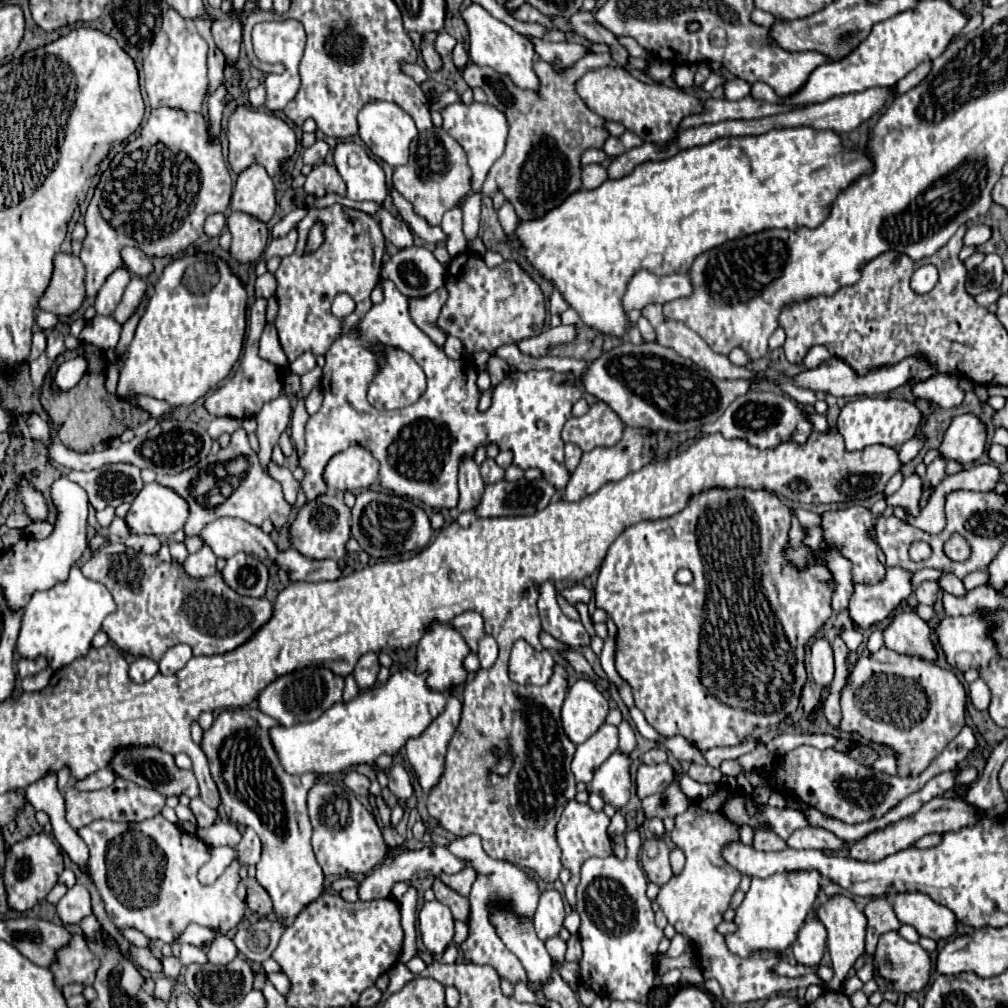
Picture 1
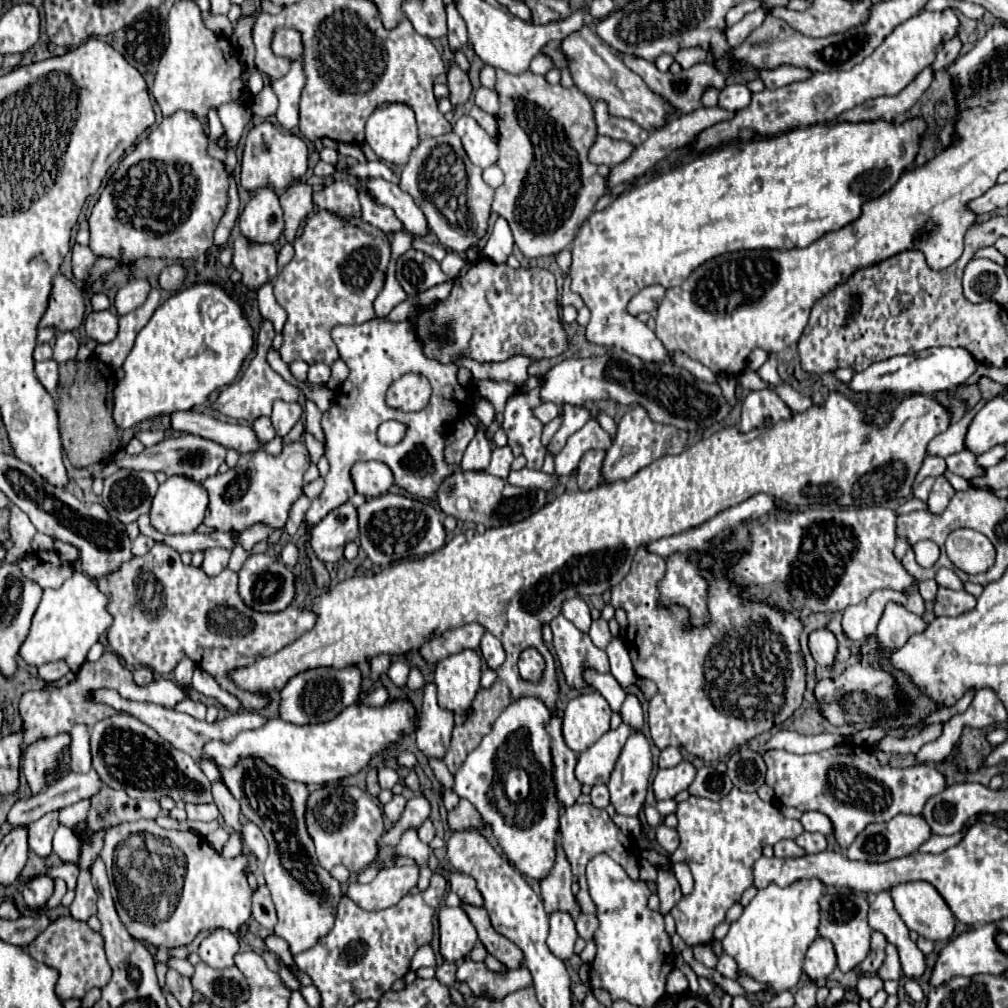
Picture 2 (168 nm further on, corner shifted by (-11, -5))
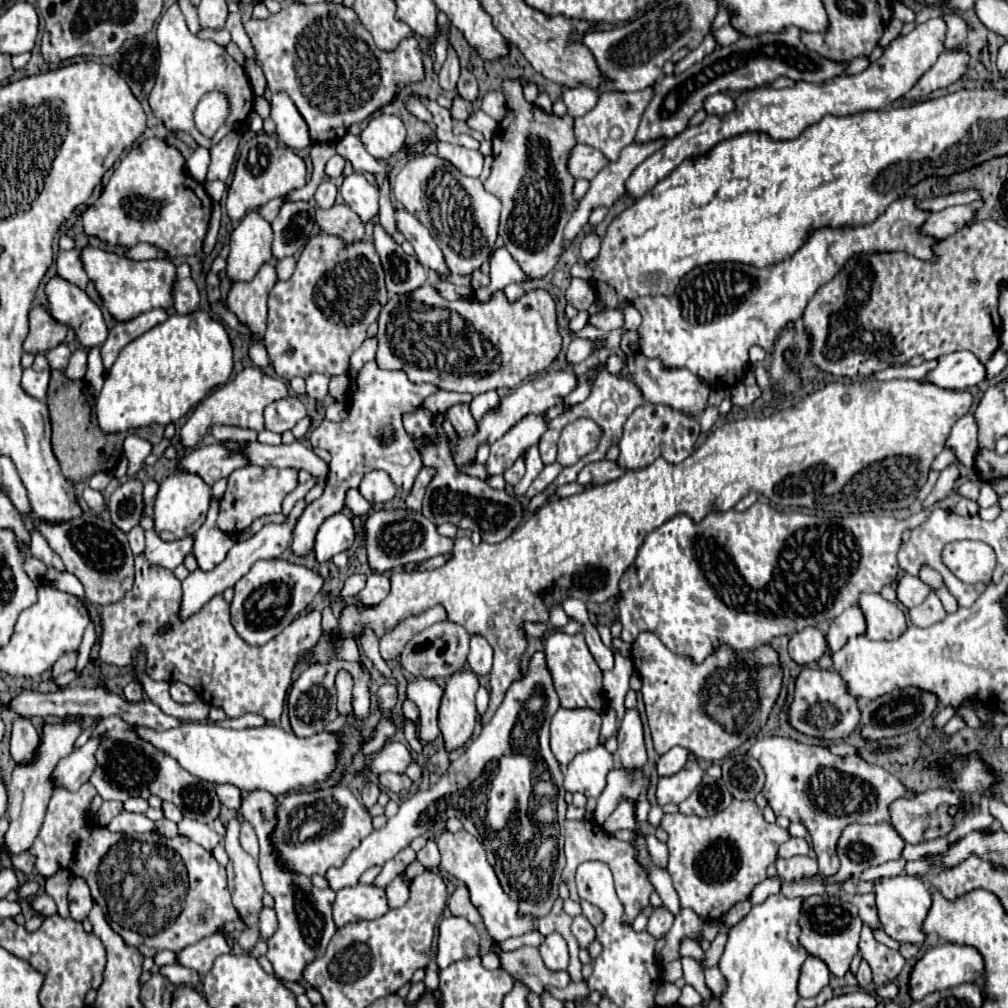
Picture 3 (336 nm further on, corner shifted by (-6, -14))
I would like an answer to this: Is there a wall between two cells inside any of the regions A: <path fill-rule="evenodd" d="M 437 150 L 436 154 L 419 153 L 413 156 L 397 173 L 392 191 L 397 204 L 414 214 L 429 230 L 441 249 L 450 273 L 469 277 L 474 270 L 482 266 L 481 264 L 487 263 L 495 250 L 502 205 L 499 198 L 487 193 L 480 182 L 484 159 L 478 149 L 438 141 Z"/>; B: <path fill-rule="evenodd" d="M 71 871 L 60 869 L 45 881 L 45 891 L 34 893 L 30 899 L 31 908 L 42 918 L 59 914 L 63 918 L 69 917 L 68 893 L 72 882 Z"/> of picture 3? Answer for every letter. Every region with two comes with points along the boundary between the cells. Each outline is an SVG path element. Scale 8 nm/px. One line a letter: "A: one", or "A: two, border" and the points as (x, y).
A: two, border (437, 153), (450, 161), (462, 173), (478, 177)
B: two, border (44, 892), (54, 901), (58, 913)

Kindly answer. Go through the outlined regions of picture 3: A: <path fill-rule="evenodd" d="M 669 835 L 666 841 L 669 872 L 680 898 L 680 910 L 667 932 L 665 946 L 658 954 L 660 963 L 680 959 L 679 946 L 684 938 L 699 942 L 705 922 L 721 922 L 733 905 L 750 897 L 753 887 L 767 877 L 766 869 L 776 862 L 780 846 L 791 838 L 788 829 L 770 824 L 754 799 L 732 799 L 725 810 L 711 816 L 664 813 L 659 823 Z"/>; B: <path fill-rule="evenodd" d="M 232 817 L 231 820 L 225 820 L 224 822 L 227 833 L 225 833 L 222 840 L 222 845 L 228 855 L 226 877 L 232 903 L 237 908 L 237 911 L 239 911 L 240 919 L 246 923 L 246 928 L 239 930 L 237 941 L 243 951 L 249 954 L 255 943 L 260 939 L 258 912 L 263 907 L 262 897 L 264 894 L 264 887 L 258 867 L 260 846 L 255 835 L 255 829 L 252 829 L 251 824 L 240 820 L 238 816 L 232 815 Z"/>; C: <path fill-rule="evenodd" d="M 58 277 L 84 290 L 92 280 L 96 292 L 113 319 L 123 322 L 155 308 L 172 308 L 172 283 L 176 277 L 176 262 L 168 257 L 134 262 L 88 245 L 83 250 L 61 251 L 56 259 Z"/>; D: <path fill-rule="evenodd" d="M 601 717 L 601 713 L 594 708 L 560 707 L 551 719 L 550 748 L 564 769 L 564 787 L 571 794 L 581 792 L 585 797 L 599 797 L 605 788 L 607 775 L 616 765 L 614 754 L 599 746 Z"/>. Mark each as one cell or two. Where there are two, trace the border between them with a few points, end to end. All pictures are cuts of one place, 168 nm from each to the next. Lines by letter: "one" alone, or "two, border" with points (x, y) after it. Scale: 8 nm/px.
A: two, border (680, 907), (688, 907), (705, 921)
B: two, border (241, 820), (239, 822), (240, 845), (257, 859)
C: two, border (82, 250), (80, 252), (80, 259), (90, 279)
D: two, border (598, 746), (581, 751), (563, 768)

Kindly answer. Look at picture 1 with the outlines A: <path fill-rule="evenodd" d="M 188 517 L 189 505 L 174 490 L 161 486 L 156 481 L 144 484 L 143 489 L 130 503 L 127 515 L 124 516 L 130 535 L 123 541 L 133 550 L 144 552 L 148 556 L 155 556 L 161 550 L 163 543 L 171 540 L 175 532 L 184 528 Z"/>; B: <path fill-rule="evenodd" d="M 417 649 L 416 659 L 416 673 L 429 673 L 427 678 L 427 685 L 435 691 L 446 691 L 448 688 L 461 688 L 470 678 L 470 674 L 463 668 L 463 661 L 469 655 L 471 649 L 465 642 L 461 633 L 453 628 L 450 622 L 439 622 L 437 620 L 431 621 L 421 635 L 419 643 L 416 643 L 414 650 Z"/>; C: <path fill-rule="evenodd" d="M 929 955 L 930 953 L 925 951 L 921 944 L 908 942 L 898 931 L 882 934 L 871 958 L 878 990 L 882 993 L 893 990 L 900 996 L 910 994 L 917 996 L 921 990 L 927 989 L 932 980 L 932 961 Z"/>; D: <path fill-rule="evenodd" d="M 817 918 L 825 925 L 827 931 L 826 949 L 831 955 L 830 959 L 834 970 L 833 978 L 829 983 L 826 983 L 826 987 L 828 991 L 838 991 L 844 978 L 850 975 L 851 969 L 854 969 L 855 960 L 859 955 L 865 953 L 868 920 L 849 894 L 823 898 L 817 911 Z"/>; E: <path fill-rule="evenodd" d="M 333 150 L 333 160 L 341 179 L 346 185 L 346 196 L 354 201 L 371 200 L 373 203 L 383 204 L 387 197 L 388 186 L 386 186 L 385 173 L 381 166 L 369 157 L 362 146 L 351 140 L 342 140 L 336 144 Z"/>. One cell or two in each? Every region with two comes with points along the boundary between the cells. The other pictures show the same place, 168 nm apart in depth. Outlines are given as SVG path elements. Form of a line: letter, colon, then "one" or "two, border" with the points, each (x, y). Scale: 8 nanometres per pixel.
A: two, border (130, 533), (137, 533), (139, 535), (154, 534), (166, 540)
B: one
C: one
D: one
E: one

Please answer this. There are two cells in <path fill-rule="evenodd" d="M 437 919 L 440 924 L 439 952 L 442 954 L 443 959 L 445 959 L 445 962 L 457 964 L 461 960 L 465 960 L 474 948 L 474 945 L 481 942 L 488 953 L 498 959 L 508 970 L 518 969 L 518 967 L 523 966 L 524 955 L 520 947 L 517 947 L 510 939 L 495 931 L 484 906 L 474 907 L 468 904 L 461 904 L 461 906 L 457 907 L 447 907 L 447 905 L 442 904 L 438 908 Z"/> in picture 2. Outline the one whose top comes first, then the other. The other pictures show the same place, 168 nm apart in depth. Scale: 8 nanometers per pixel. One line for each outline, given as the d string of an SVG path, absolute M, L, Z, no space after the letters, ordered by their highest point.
M442 904L438 908L440 924L440 953L445 962L457 964L469 956L474 945L479 942L478 932L462 906Z
M461 904L464 911L468 914L470 921L478 932L478 940L487 949L490 955L493 955L500 963L509 969L518 969L523 966L524 955L510 939L500 935L492 927L488 912L483 907L474 907L468 904Z

